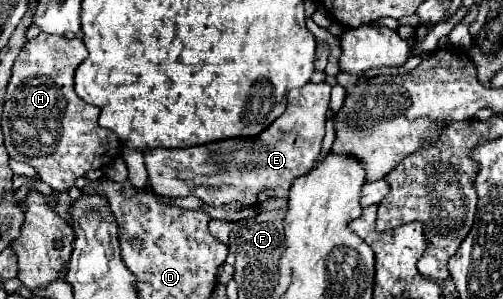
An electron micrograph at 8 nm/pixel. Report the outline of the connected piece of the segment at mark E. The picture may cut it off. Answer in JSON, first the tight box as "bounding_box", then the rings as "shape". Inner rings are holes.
{"bounding_box":[145,83,331,207],"shape":[[[307,83],[301,89],[287,93],[285,113],[269,125],[257,139],[225,139],[189,149],[149,149],[145,165],[149,185],[157,195],[187,197],[193,195],[211,207],[239,201],[249,207],[257,199],[263,203],[269,197],[287,197],[293,179],[309,173],[325,137],[325,113],[329,107],[331,85]]]}

